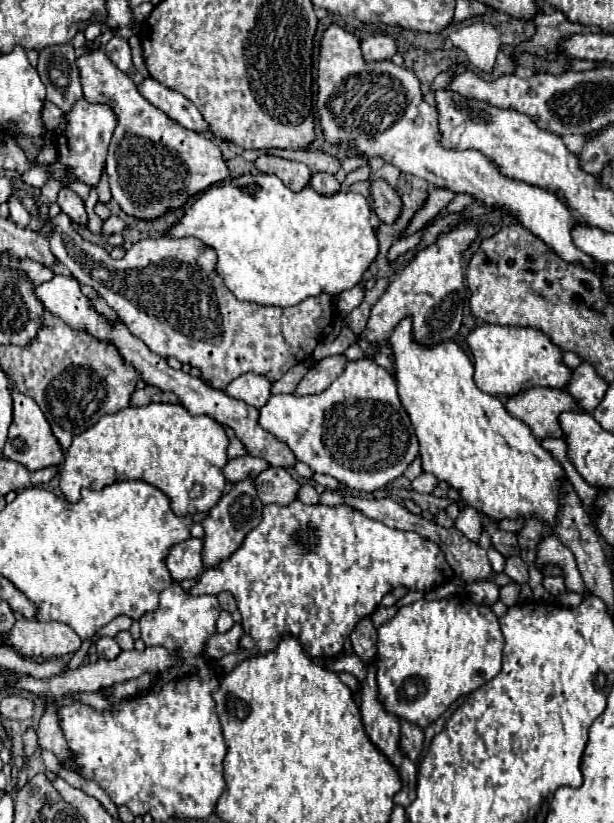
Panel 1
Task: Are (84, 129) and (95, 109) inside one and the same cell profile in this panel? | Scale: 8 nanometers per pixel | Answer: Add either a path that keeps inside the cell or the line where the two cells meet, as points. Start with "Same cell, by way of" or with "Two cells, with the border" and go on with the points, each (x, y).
Same cell, by way of (86, 130)

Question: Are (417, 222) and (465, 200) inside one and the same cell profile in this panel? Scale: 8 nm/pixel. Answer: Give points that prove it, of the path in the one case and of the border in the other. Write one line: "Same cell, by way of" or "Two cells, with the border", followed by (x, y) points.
Two cells, with the border (436, 218), (436, 216), (438, 216), (438, 214), (442, 210), (444, 210), (448, 206), (448, 204), (450, 204), (450, 202), (455, 198), (457, 194)

